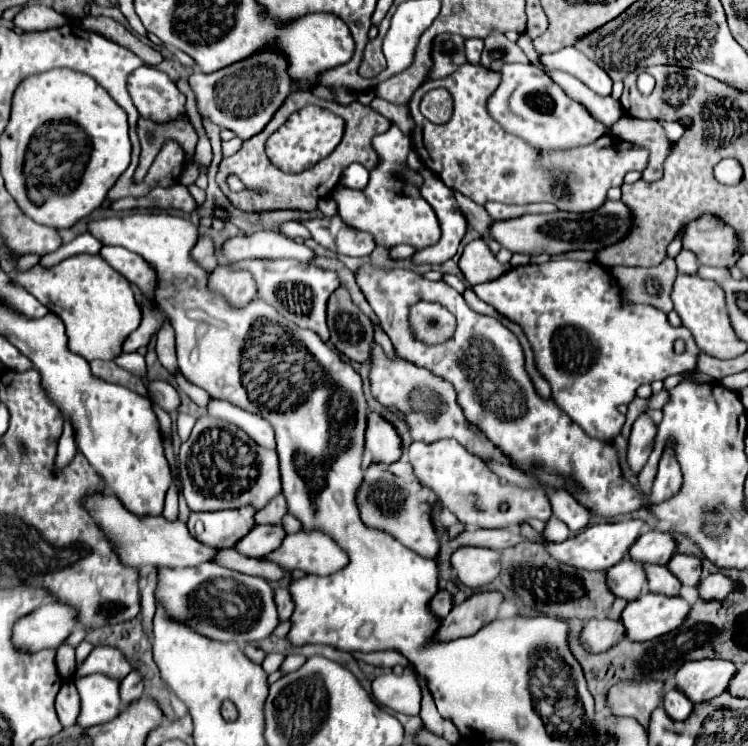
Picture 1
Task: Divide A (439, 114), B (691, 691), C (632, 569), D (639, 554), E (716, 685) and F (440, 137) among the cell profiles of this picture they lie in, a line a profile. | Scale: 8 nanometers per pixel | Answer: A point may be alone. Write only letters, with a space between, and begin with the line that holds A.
A
B E
C
D
F

